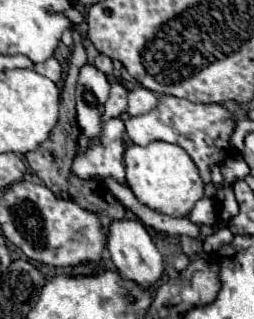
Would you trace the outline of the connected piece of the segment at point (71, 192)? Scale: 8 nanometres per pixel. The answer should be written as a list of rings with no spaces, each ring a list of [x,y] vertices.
[[[73,50],[71,60],[69,60],[69,70],[67,70],[67,76],[65,76],[65,84],[63,84],[63,92],[61,92],[61,102],[59,102],[59,106],[61,106],[59,124],[53,128],[49,138],[37,150],[25,154],[25,158],[27,158],[29,166],[35,170],[35,174],[45,182],[45,186],[55,192],[55,196],[65,198],[65,200],[73,200],[89,212],[105,214],[111,220],[119,220],[119,218],[125,216],[125,206],[121,202],[117,202],[117,198],[113,198],[113,194],[107,190],[107,186],[101,180],[93,180],[93,178],[81,180],[71,172],[71,164],[73,164],[73,160],[77,156],[77,148],[79,148],[77,138],[81,134],[81,128],[77,126],[77,120],[75,120],[77,118],[77,112],[75,112],[75,82],[77,82],[79,68],[85,62],[87,62],[85,50]]]

